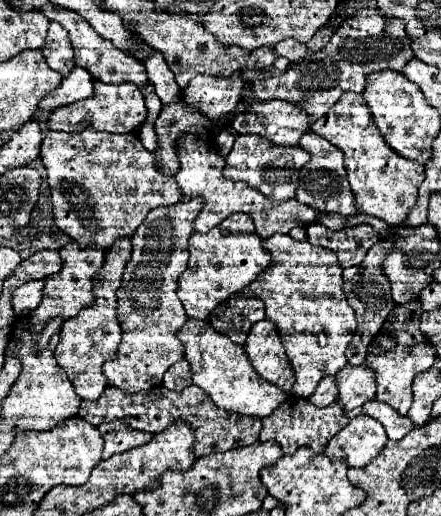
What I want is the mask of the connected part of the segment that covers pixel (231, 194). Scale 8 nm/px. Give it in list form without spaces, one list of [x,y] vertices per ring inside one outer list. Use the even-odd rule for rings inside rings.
[[[182,134],[176,142],[176,154],[180,160],[180,168],[176,172],[176,182],[182,190],[182,198],[202,198],[202,210],[198,212],[198,216],[194,220],[196,232],[208,232],[208,228],[214,228],[226,216],[230,216],[234,212],[244,212],[254,220],[258,236],[266,240],[268,236],[272,236],[276,232],[286,234],[294,226],[304,228],[312,222],[318,222],[318,218],[320,218],[320,212],[300,204],[296,198],[276,204],[276,200],[264,196],[262,192],[256,192],[256,188],[248,188],[248,184],[236,184],[236,182],[224,180],[224,176],[222,176],[224,158],[218,156],[218,152],[212,148],[212,144],[204,136]]]

